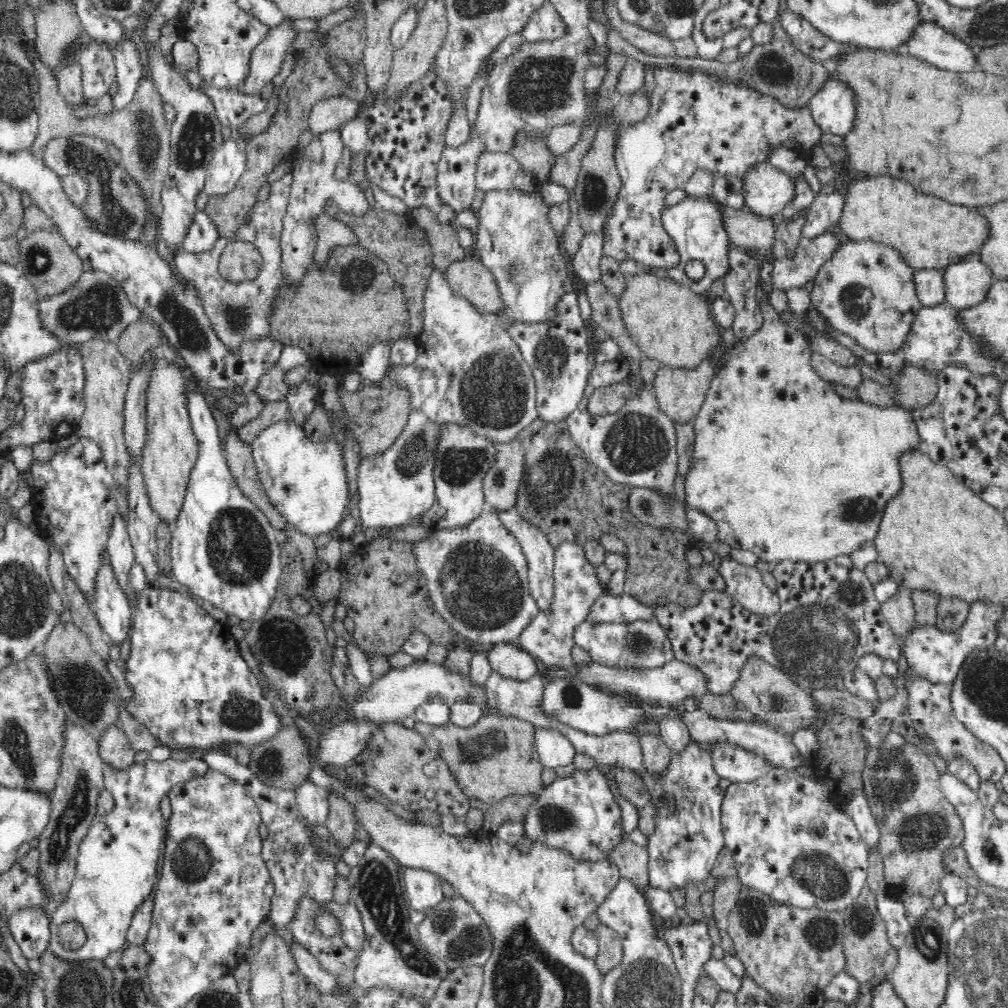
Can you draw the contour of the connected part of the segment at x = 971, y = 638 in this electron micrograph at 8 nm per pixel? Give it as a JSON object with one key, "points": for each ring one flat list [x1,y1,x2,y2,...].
{"points":[[974,603,970,605,964,626,956,632,946,633,937,630,935,625,915,627,902,643,904,658,915,674,920,674,931,682,953,685,970,654,994,645,998,637,995,622,1005,610,1005,606]]}

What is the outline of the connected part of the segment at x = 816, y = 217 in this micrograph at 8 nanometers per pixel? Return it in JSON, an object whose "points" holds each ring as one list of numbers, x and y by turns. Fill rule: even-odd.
{"points":[[826,190,817,195,805,220,803,237,816,237,836,229,846,209,847,196]]}

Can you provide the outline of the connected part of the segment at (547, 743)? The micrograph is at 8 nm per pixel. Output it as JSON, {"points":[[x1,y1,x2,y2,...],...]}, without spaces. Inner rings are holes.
{"points":[[534,727,533,740,541,763,547,768,558,768,574,763,576,754,574,745,558,730]]}

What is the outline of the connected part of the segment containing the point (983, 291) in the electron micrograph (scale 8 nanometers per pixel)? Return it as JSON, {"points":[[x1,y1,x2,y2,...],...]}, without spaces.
{"points":[[980,254,965,256,958,264,944,269,944,272,946,304,964,310,979,306,987,300,994,278]]}

